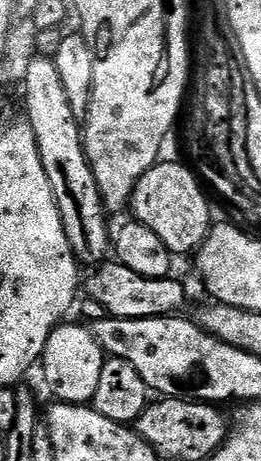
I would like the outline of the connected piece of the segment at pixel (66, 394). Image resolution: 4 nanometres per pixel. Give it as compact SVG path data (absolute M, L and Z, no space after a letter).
M60 322L53 329L49 341L43 350L41 368L43 379L51 386L54 398L61 403L90 404L97 393L97 384L101 377L101 365L105 358L103 346L95 340L90 326L79 323Z

